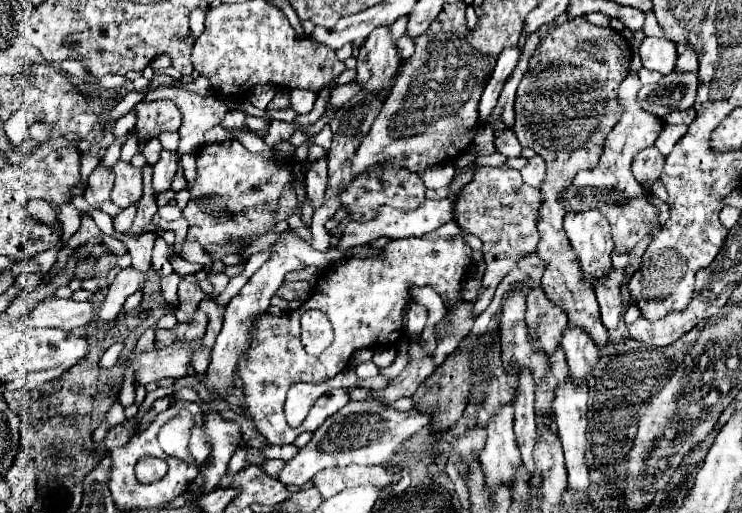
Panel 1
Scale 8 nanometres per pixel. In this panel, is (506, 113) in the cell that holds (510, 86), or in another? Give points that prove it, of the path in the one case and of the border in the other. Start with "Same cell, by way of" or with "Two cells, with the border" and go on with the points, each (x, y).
Same cell, by way of (509, 100)

